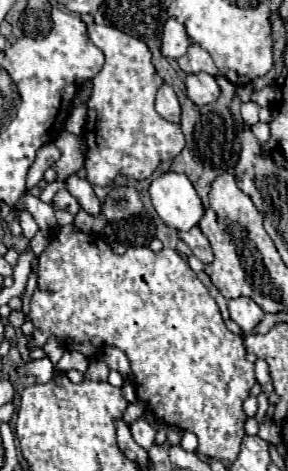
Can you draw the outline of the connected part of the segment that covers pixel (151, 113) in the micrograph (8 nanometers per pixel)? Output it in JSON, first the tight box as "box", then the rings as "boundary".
{"box":[83,25,185,187],"boundary":[[[87,25],[89,39],[105,53],[103,69],[93,77],[91,97],[87,101],[87,121],[83,127],[85,141],[85,179],[91,185],[107,187],[117,175],[147,179],[163,161],[169,161],[185,147],[181,127],[163,119],[153,103],[163,79],[151,63],[149,47],[109,25]]]}

